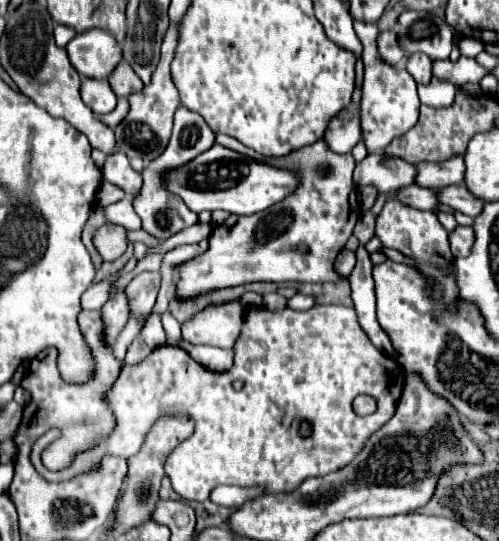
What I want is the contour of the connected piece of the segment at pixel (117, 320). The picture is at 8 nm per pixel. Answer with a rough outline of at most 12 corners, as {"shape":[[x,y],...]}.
{"shape":[[117,290],[101,308],[109,342],[131,316],[125,290]]}

